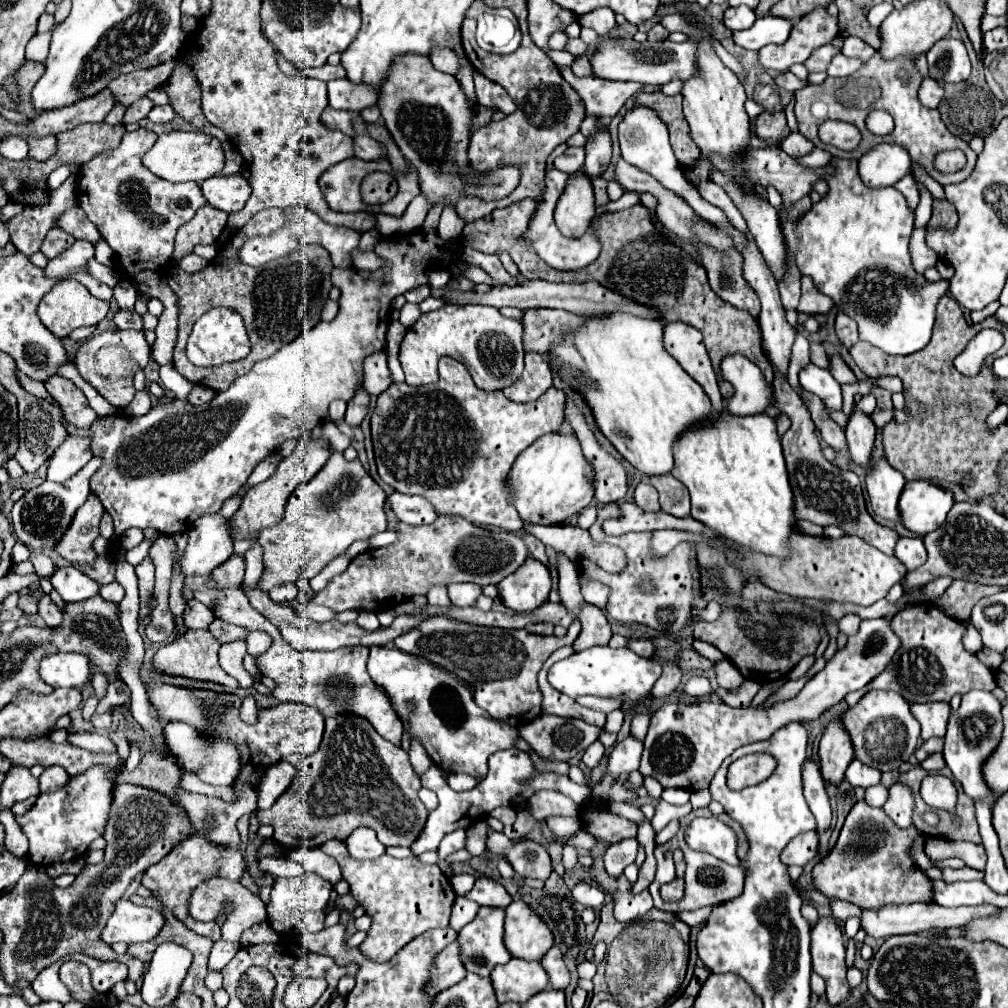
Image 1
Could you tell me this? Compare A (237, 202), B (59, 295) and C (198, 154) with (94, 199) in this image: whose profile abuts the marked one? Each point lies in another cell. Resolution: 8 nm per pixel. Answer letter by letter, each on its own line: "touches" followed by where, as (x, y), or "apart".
A: touches (203, 194)
B: apart
C: touches (158, 176)

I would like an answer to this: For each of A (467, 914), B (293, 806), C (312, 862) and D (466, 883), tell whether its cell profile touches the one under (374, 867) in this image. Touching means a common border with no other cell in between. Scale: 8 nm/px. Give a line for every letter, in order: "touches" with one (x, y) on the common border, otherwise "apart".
A: touches (451, 910)
B: touches (332, 838)
C: touches (335, 860)
D: touches (452, 887)

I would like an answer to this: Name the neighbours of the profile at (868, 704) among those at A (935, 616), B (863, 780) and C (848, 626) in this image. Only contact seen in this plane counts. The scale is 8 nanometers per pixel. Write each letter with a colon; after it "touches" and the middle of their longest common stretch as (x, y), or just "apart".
A: touches (882, 689)
B: touches (868, 765)
C: apart

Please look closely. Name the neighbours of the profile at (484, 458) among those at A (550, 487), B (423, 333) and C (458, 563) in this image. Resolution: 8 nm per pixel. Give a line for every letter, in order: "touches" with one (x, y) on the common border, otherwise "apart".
A: touches (510, 470)
B: touches (466, 369)
C: touches (463, 518)

